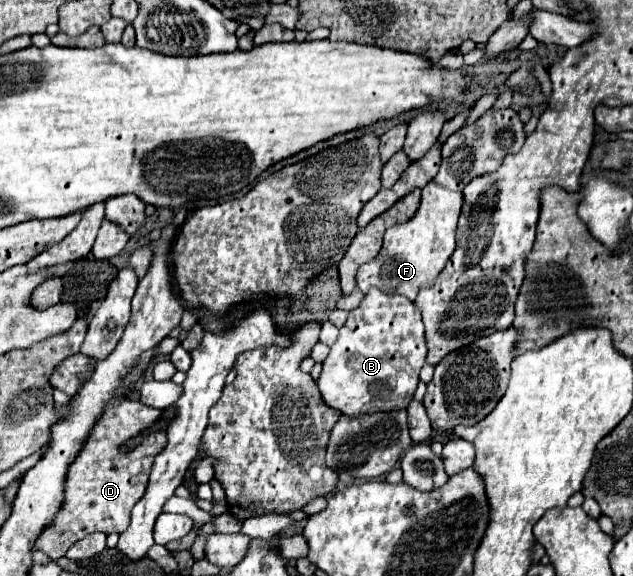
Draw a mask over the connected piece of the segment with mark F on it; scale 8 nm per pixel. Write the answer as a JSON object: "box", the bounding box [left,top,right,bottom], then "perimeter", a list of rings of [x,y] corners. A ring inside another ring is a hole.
{"box":[357,182,463,302],"perimeter":[[[429,182],[423,188],[421,206],[405,224],[389,226],[383,238],[383,248],[375,256],[375,260],[363,264],[357,272],[357,286],[365,294],[371,286],[377,286],[387,294],[403,294],[415,302],[419,290],[423,286],[433,284],[437,274],[443,270],[445,262],[451,258],[455,250],[455,228],[463,206],[463,194],[447,188],[439,188],[439,184]]]}

